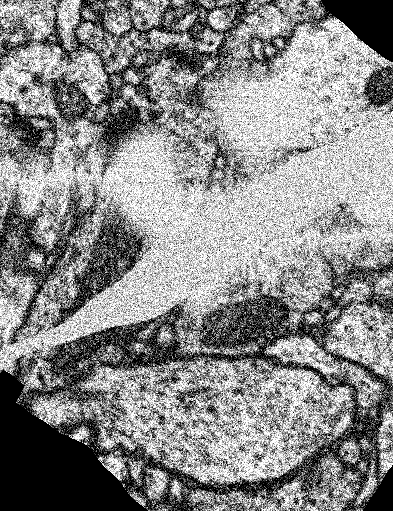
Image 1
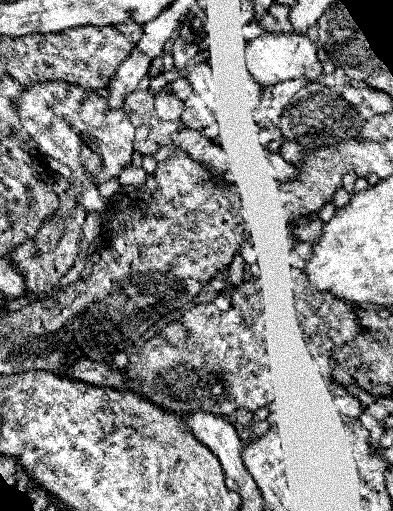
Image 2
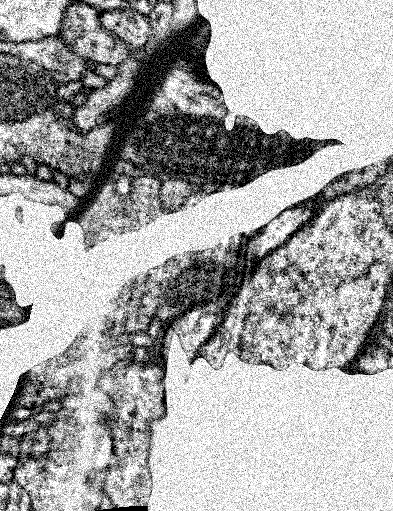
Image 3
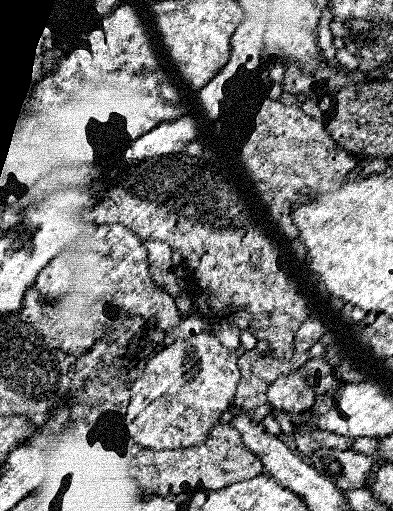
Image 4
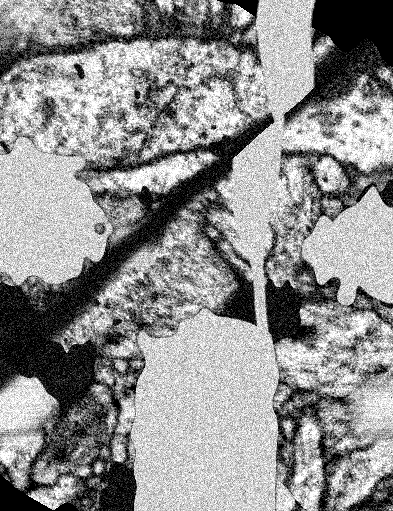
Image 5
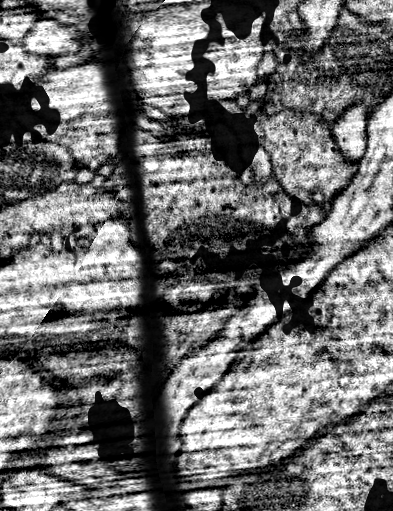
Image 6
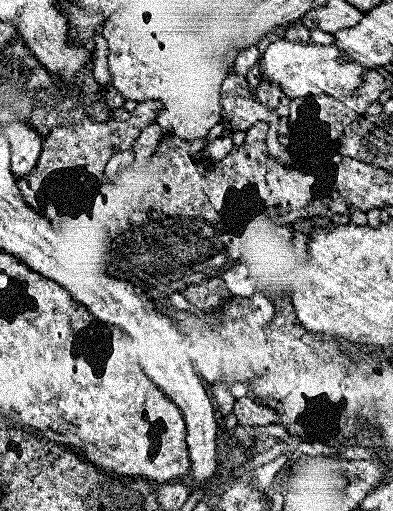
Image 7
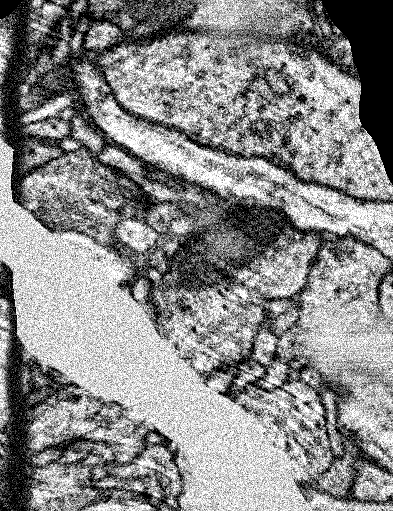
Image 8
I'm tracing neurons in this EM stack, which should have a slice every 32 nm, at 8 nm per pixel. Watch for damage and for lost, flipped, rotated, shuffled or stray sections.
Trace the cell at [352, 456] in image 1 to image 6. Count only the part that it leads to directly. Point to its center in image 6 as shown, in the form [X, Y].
[205, 498]

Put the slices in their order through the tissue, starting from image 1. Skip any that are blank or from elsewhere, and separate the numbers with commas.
1, 2, 3, 4, 5, 6, 7, 8

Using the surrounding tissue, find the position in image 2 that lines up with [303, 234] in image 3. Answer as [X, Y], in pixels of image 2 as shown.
[79, 388]

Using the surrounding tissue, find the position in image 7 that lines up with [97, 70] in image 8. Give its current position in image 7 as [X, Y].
[190, 461]

